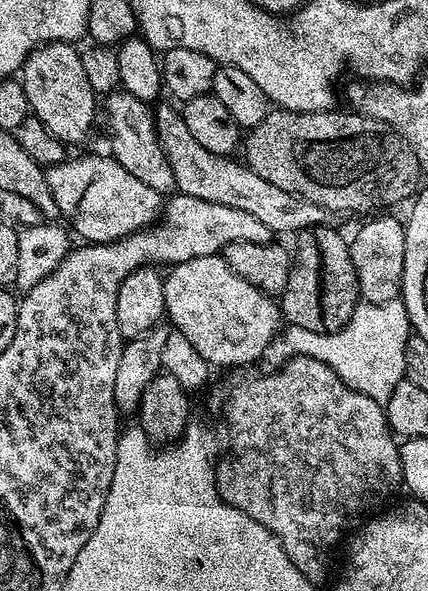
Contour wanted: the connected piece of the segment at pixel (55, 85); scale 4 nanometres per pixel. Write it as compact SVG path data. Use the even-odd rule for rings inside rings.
M72 43L43 44L29 53L19 73L23 90L27 94L29 111L55 134L66 146L81 144L93 128L93 115L99 112L98 93L91 90L83 70L81 52Z

